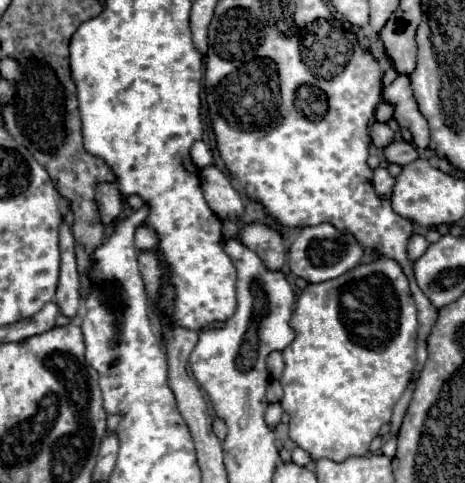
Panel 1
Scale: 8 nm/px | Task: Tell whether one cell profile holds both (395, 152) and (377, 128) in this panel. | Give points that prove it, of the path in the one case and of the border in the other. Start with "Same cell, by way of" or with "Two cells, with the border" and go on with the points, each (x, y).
Two cells, with the border (382, 154), (383, 150), (386, 149), (386, 147), (388, 147), (390, 143), (393, 143), (397, 138)

